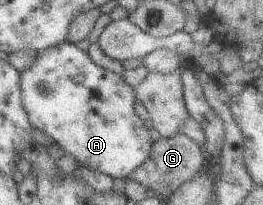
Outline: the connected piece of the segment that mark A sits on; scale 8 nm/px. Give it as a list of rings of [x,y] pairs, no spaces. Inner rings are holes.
[[[63,40],[40,50],[29,67],[20,71],[18,86],[20,100],[31,127],[51,137],[53,143],[57,143],[63,153],[72,157],[78,166],[94,169],[113,179],[123,179],[147,159],[152,142],[149,130],[133,110],[135,96],[132,87],[118,74],[93,64],[86,51],[78,49],[74,44]]]

